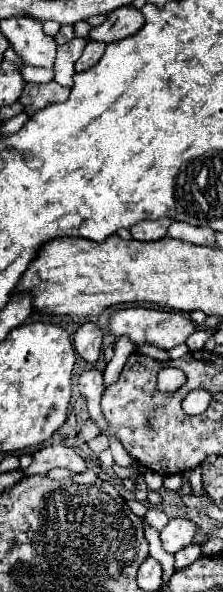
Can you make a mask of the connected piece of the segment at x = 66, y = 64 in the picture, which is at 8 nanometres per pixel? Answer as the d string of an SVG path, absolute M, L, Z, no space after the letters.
M74 37L72 41L58 47L56 63L54 63L54 81L62 87L72 87L72 75L74 75L74 63L80 57L84 45L88 43L88 37Z

